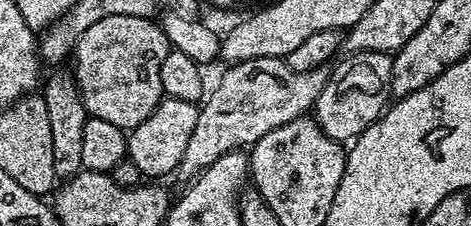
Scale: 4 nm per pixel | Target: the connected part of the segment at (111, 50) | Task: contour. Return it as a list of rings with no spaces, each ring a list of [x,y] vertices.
[[[105,16],[97,20],[97,24],[85,28],[82,36],[75,41],[73,75],[88,115],[109,120],[109,124],[117,124],[117,128],[125,132],[135,130],[137,124],[141,124],[141,120],[149,120],[153,108],[157,108],[157,104],[165,97],[161,84],[161,64],[171,50],[162,25],[150,18]]]

